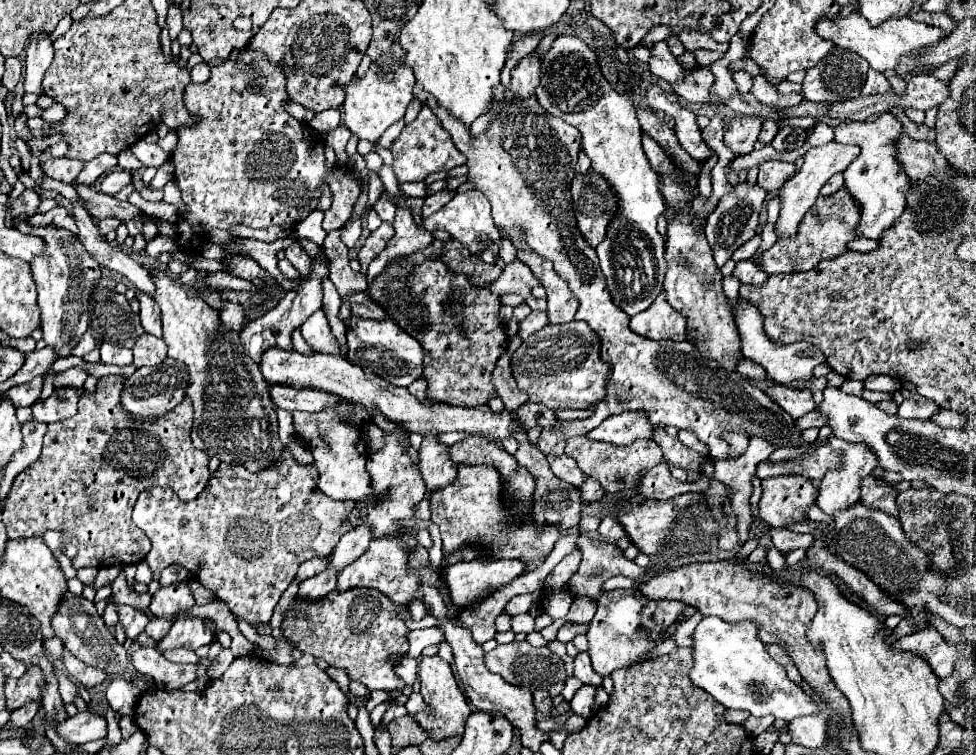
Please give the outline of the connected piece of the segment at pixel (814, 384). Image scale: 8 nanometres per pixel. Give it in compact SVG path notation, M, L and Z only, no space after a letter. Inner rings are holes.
M819 377L811 380L811 382L803 382L803 380L799 380L799 382L793 382L793 384L787 384L786 386L789 388L805 388L811 391L814 402L816 404L820 404L823 399L822 391L826 387L826 378Z

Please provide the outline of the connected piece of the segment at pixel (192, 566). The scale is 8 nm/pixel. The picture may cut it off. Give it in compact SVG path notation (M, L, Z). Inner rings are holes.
M285 450L283 454L281 454L281 464L279 466L273 466L273 468L267 468L267 470L261 470L261 472L249 472L249 470L245 470L243 466L239 466L239 464L227 464L227 462L221 462L219 464L219 468L217 468L217 472L211 476L211 480L209 480L209 488L205 490L205 492L201 492L199 496L197 496L197 500L193 500L193 502L181 502L181 514L179 514L179 522L177 522L177 494L173 492L173 490L169 490L169 488L155 488L155 486L151 486L151 488L147 488L147 490L143 490L141 494L139 494L139 498L137 498L137 502L135 502L135 508L133 508L133 522L147 534L147 538L151 540L151 544L153 544L153 548L151 548L151 552L147 554L147 564L149 564L149 568L151 568L151 572L161 572L163 568L167 568L169 564L179 564L179 566L183 566L183 568L187 568L205 588L209 588L219 600L223 600L223 602L227 602L229 604L229 608L231 608L231 612L237 616L237 618L241 618L241 620L245 620L245 622L249 622L253 628L259 628L259 626L267 626L269 624L269 620L271 620L271 616L273 616L273 608L275 608L275 604L279 602L279 598L281 598L281 594L287 590L287 586L293 582L293 578L295 578L295 574L297 574L297 568L303 564L303 562L307 562L307 560L311 560L311 558L323 558L323 556L329 556L331 552L333 552L333 548L337 546L337 542L339 542L339 538L349 530L349 526L343 526L341 522L345 520L345 516L349 514L349 510L353 508L353 500L333 500L333 498L329 498L327 494L321 494L321 490L317 488L317 470L315 470L315 466L313 464L309 464L309 466L301 466L301 464L297 464L293 458L291 458L291 454ZM231 540L243 540L239 546L237 546L237 550L233 550L233 542Z

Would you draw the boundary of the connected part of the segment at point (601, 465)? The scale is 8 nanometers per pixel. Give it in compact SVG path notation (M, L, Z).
M573 436L573 438L567 440L565 454L569 454L577 462L581 472L597 478L607 494L633 490L635 488L633 482L635 482L637 472L649 470L651 466L655 466L657 462L663 460L661 448L657 448L657 442L653 442L653 440L637 440L629 446L613 446L613 444L607 444L607 442L591 440L587 436Z

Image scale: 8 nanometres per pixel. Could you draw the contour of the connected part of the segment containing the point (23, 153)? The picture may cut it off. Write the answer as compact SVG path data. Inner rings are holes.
M16 138L15 139L15 147L19 152L21 162L22 162L22 168L25 172L28 172L30 169L30 159L31 159L31 154L28 149L28 146L22 139Z

